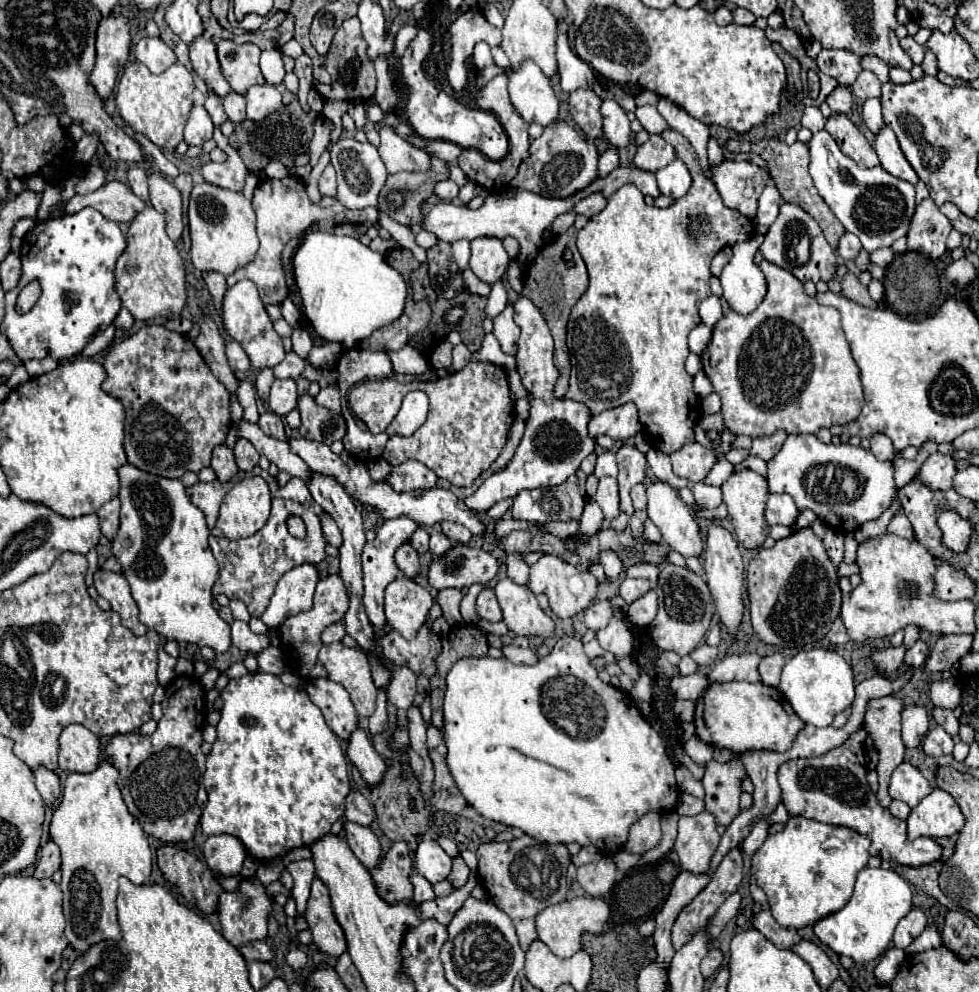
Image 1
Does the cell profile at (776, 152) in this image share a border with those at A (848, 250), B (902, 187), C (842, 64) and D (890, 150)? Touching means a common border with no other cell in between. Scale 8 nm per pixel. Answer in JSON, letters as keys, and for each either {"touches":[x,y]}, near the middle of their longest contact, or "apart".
{"A":{"touches":[838,239]},"B":{"touches":[819,193]},"C":"apart","D":"apart"}

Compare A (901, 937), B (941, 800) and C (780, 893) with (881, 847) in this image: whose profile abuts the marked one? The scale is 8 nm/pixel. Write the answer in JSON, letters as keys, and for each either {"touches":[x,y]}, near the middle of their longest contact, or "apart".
{"A":"apart","B":{"touches":[916,837]},"C":{"touches":[838,825]}}

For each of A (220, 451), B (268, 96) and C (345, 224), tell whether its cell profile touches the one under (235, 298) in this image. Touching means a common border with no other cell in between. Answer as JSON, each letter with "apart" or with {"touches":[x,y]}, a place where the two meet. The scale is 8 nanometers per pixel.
{"A":"apart","B":"apart","C":{"touches":[255,287]}}

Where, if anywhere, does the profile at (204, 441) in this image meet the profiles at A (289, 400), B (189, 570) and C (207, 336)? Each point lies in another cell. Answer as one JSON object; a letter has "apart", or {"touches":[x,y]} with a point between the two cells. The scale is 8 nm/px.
{"A":"apart","B":{"touches":[151,473]},"C":{"touches":[211,369]}}

